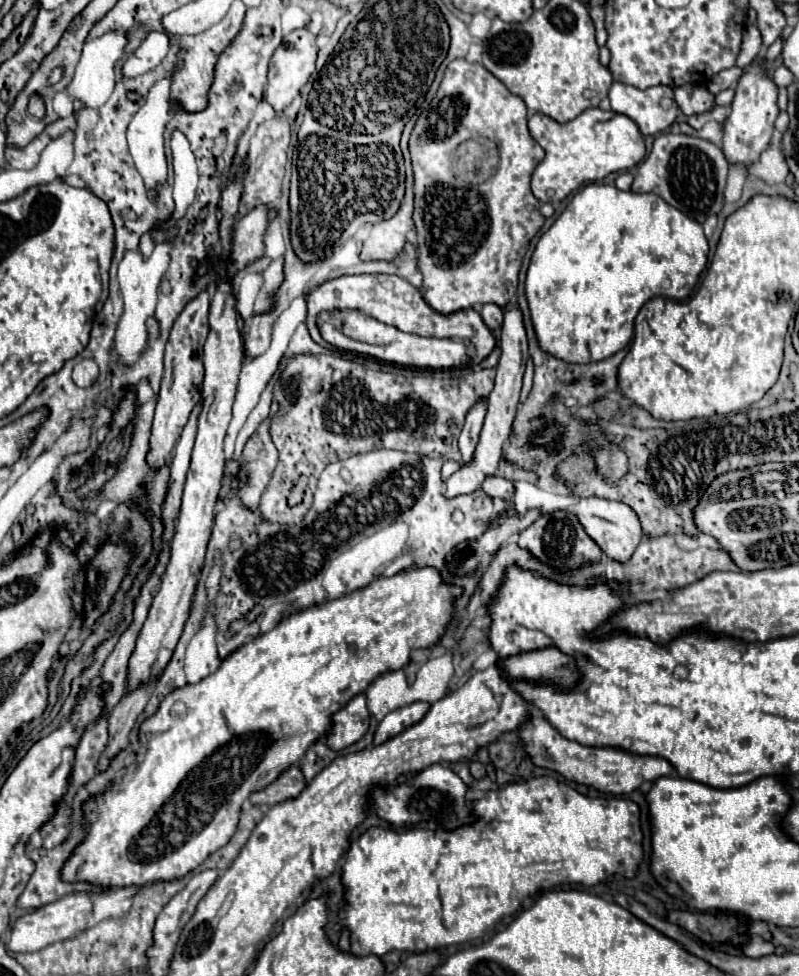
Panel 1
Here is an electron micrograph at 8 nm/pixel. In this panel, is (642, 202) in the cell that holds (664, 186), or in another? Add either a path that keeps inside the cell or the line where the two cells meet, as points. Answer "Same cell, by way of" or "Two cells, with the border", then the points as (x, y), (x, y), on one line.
Two cells, with the border (631, 190), (633, 193), (655, 193), (655, 195), (662, 197), (669, 205), (679, 209), (681, 213), (688, 215), (691, 219), (701, 224)

